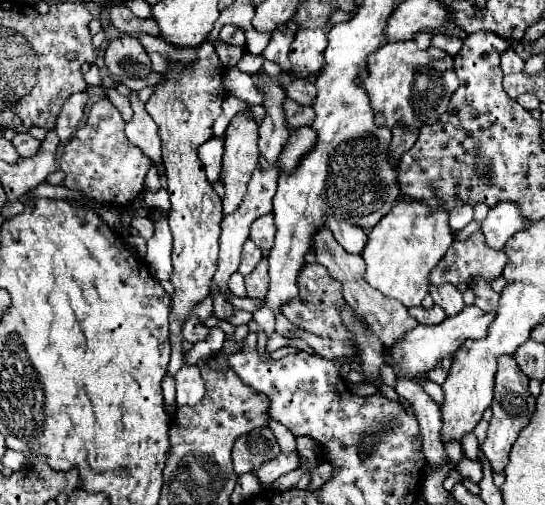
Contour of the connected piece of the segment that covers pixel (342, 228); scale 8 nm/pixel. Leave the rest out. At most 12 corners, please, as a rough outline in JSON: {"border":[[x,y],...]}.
{"border":[[327,218],[327,228],[347,252],[361,254],[367,244],[363,228]]}

